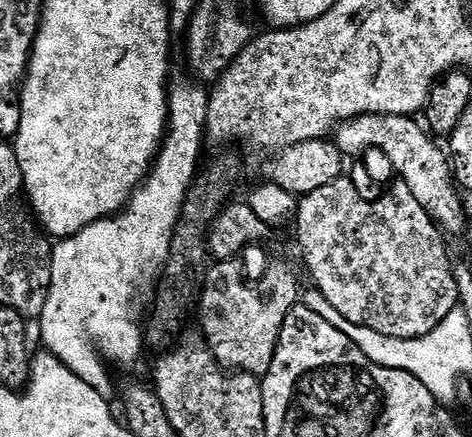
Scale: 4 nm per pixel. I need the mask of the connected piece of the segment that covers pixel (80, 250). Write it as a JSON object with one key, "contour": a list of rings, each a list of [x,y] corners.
{"contour":[[[190,80],[170,86],[167,98],[167,132],[143,184],[132,193],[125,211],[86,225],[80,233],[74,233],[72,237],[56,240],[51,250],[51,286],[47,292],[45,307],[37,318],[39,333],[43,336],[42,348],[61,363],[65,363],[65,367],[69,367],[73,375],[85,379],[89,387],[104,395],[110,394],[111,377],[107,374],[107,365],[99,353],[104,353],[111,361],[127,361],[138,355],[139,341],[141,345],[145,337],[144,326],[141,323],[139,326],[139,300],[143,293],[150,294],[156,288],[155,280],[159,276],[164,276],[167,261],[171,258],[171,244],[181,207],[201,164],[199,152],[205,146],[209,93],[206,88],[202,89],[204,86],[198,80]]]}

